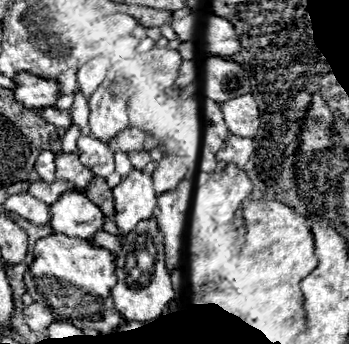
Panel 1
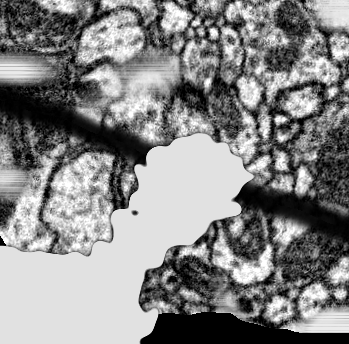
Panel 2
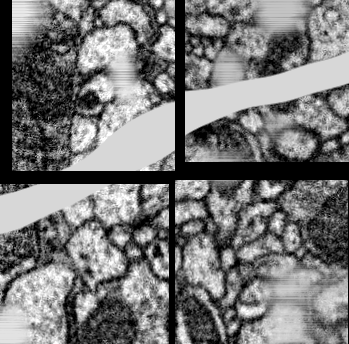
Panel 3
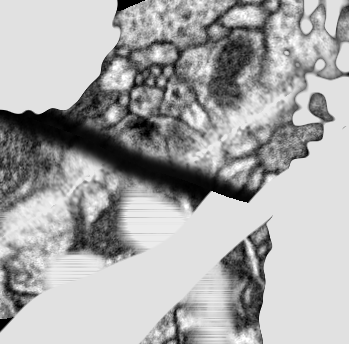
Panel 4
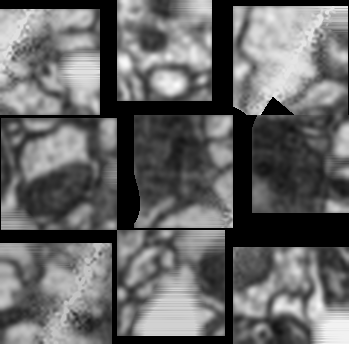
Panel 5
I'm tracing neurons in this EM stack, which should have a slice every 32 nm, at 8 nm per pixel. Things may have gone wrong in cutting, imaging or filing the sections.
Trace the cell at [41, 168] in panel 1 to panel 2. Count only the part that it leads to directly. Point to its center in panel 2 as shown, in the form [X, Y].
[304, 181]

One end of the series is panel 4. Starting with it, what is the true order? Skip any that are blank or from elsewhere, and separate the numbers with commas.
4, 3, 5, 2, 1

